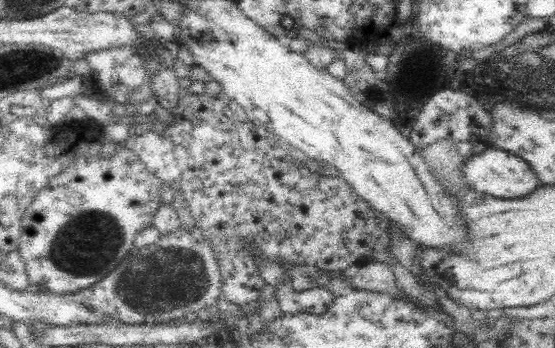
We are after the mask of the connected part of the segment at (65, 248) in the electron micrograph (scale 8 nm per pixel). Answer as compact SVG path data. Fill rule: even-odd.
M121 145L120 148L114 148L114 153L110 153L110 157L103 159L99 155L91 155L84 153L78 155L76 161L72 165L68 165L66 169L62 169L61 173L48 178L46 185L35 193L34 199L26 206L21 217L22 231L20 231L20 239L18 239L17 252L24 264L27 282L34 289L41 292L48 292L54 294L72 293L79 289L86 289L89 285L97 282L101 277L110 273L118 262L123 260L123 257L134 251L133 243L136 239L136 233L148 225L153 223L153 215L156 208L162 203L160 199L160 186L164 185L161 179L149 173L146 165L137 157L137 154L130 148Z

